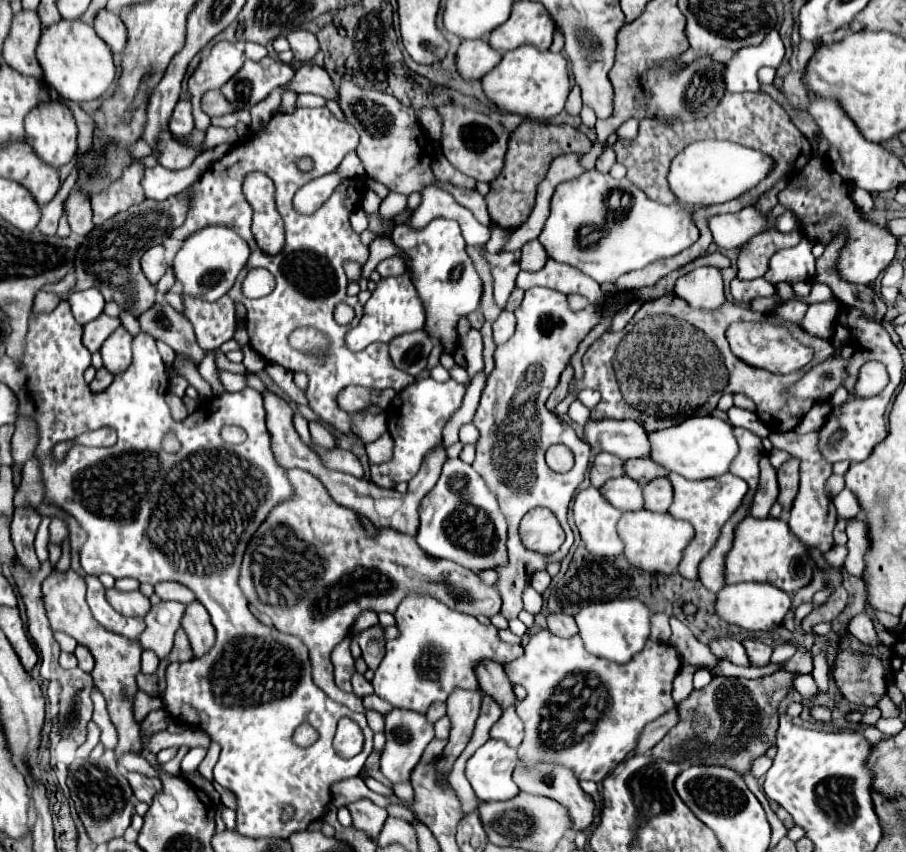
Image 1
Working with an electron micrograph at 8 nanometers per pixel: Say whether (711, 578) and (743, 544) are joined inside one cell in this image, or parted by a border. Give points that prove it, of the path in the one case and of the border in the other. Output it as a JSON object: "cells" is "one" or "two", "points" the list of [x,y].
{"cells":"two","points":[[728,583],[725,566],[726,557],[729,556],[730,549],[733,549],[737,524],[743,521],[749,514]]}

